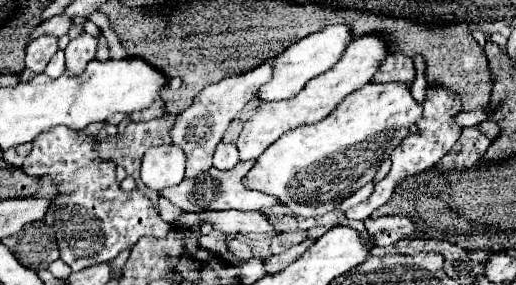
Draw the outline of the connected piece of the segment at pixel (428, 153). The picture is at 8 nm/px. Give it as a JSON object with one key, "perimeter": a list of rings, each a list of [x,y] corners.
{"perimeter":[[[431,85],[431,89],[427,89],[427,101],[425,101],[425,105],[423,105],[423,117],[417,121],[419,133],[407,135],[407,137],[403,139],[403,143],[401,143],[397,149],[393,149],[393,153],[391,153],[391,161],[393,161],[391,171],[387,173],[387,177],[385,177],[383,181],[379,181],[379,183],[375,185],[375,191],[371,193],[371,197],[369,197],[367,201],[351,207],[351,209],[345,213],[347,219],[365,221],[373,211],[377,211],[383,203],[389,201],[389,197],[395,193],[395,187],[397,187],[401,181],[405,181],[407,177],[419,175],[419,173],[435,167],[435,165],[441,161],[441,157],[443,157],[443,155],[455,145],[455,141],[459,139],[461,127],[451,121],[451,117],[453,117],[455,113],[459,113],[459,111],[461,111],[461,99],[459,99],[457,95],[445,91],[445,89],[437,87],[437,85]]]}

